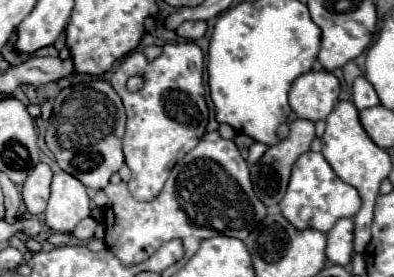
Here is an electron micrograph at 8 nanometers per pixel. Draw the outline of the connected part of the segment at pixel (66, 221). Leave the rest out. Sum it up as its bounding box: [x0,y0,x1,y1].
[45,170,91,232]

